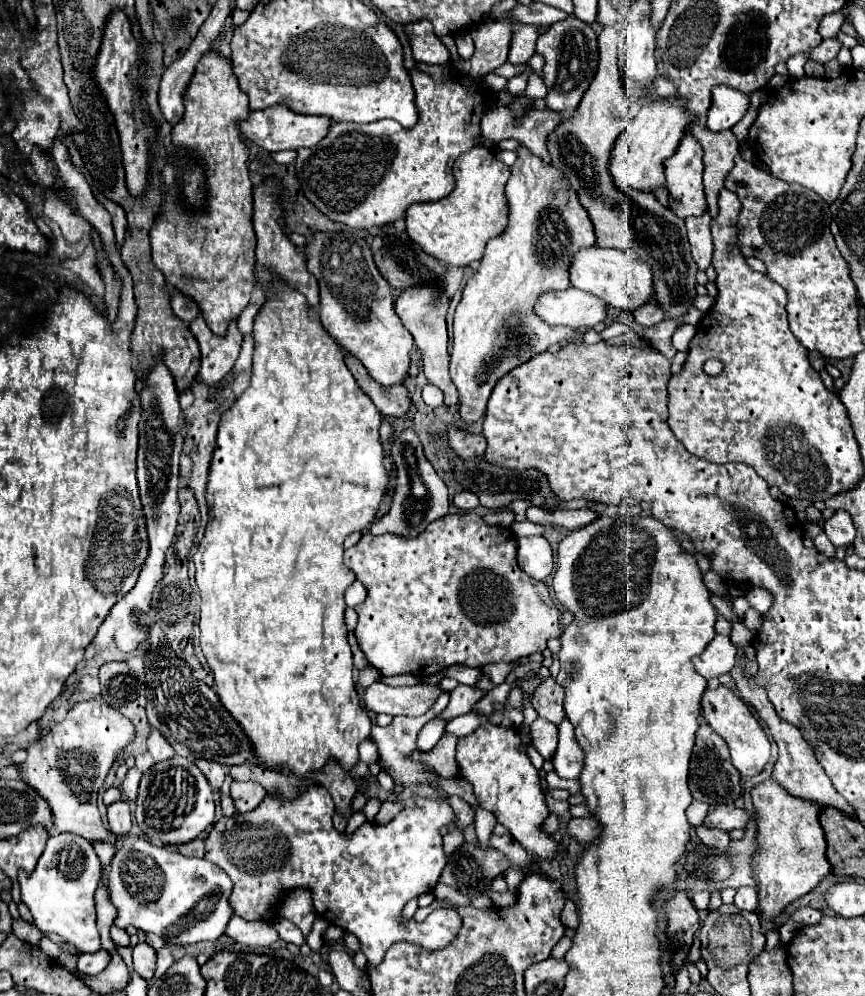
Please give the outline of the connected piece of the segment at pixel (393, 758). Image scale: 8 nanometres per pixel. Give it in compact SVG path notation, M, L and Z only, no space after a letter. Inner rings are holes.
M440 694L438 700L434 702L434 706L432 706L426 714L422 714L422 716L418 716L418 718L394 716L394 718L392 718L392 724L388 724L386 728L372 726L372 742L378 746L380 758L386 762L386 768L390 768L390 772L392 772L394 776L398 776L404 784L432 784L432 780L428 780L428 776L422 774L422 770L426 770L428 766L422 766L422 764L418 764L418 762L412 762L412 760L410 760L410 754L412 754L414 750L418 750L418 746L416 746L416 736L418 736L420 728L422 728L426 722L430 722L432 718L436 718L436 716L446 708L446 704L448 704L448 694Z

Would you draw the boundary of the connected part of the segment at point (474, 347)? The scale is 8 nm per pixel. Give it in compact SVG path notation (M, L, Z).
M520 146L520 148L518 148L518 160L516 160L514 166L510 168L510 172L512 172L512 176L510 176L510 180L508 180L508 184L506 184L506 190L504 190L506 204L508 204L508 226L506 226L506 230L504 230L500 236L494 236L494 238L488 240L484 258L482 258L482 262L480 262L480 268L478 268L478 272L468 280L468 284L466 284L466 288L464 288L464 292L462 292L462 300L460 300L460 304L458 304L458 308L456 308L456 314L454 314L454 340L452 340L452 352L450 352L450 356L452 356L452 360L450 360L450 374L452 374L452 380L454 380L454 384L456 384L456 388L458 388L458 394L460 394L460 416L462 416L462 420L466 420L466 422L476 422L476 420L482 418L482 414L484 414L484 410L486 410L486 402L488 402L490 394L492 394L492 388L496 386L496 382L498 382L504 374L508 374L508 372L514 370L516 366L528 362L530 358L534 358L534 356L546 352L546 350L548 350L550 346L554 346L554 344L560 344L560 342L564 342L564 340L568 340L568 338L574 338L574 340L576 340L574 330L570 330L570 328L558 328L558 326L546 324L546 322L534 312L534 304L538 302L538 298L540 298L544 292L570 288L570 262L572 262L572 256L574 256L580 248L590 248L590 246L594 246L594 232L592 232L594 228L592 228L592 224L590 224L590 218L586 216L586 210L578 204L578 196L574 196L574 190L570 188L570 182L568 182L568 180L562 180L562 174L560 174L558 170L554 170L554 166L544 164L538 156L532 156L526 148Z

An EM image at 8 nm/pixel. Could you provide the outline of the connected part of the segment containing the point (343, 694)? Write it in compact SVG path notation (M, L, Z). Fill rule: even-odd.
M274 280L268 286L266 300L254 318L254 360L252 360L250 386L234 402L234 406L222 414L218 426L216 450L210 462L206 484L208 524L204 538L200 540L198 550L194 554L194 566L196 566L196 584L202 596L200 648L206 656L210 670L214 672L216 694L220 696L224 708L242 724L244 732L248 732L258 762L268 768L288 768L300 778L310 770L320 770L328 758L336 758L346 770L350 770L358 762L358 744L370 738L372 724L368 712L362 710L356 696L352 652L348 644L348 630L344 624L344 610L346 610L344 592L356 580L356 576L344 564L342 542L348 534L362 532L376 520L376 512L382 506L382 498L386 494L388 474L386 468L382 466L384 448L378 444L378 426L380 426L378 408L350 374L340 346L322 328L320 320L314 318L314 312L312 308L308 308L306 298L294 288L290 288L284 280Z

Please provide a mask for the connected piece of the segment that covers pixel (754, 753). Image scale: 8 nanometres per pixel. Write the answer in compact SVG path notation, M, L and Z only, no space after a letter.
M726 686L706 690L702 696L702 716L706 718L710 728L726 740L732 754L732 764L744 778L758 776L764 770L770 760L770 740L760 722L756 720L752 708L740 696L736 696Z

